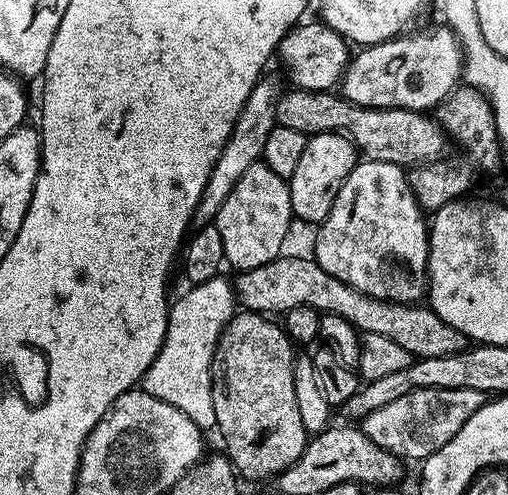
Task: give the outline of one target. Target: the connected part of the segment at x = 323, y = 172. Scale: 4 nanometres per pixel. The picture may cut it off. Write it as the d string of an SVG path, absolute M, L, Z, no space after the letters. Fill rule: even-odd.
M324 131L306 138L303 158L295 173L288 179L291 193L291 209L294 220L312 225L320 225L327 213L331 213L331 205L335 205L335 197L339 197L339 189L343 189L343 181L353 172L359 162L359 152L347 136L334 131Z

